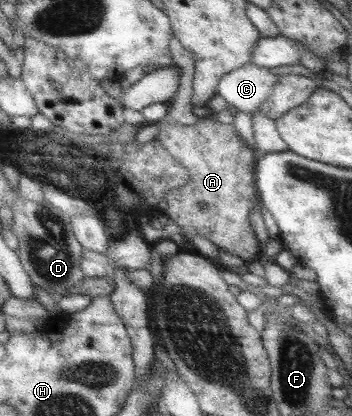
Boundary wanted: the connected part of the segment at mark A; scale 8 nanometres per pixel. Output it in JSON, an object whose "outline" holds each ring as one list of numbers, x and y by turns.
{"outline":[[201,118,196,125,163,125,157,138,190,174,189,184,171,190,166,197,169,219,182,229,185,239,202,236,217,249,225,249,246,263,257,262,259,243,249,223,253,205,259,205,255,191,255,155,232,125]]}

